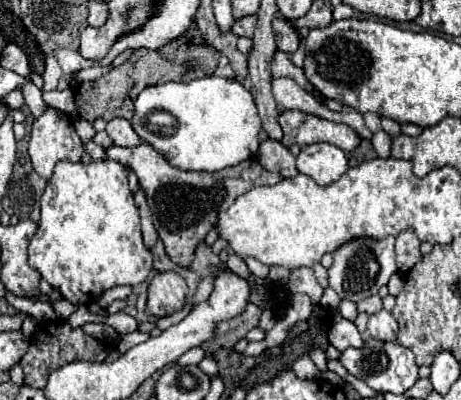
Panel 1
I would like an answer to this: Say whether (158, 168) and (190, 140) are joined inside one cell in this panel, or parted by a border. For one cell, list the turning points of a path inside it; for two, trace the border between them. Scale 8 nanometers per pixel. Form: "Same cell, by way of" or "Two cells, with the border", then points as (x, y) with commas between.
Two cells, with the border (141, 142), (151, 145), (159, 154), (163, 155), (163, 158), (167, 159), (167, 162), (172, 167), (177, 167), (184, 171), (215, 173), (256, 156)

